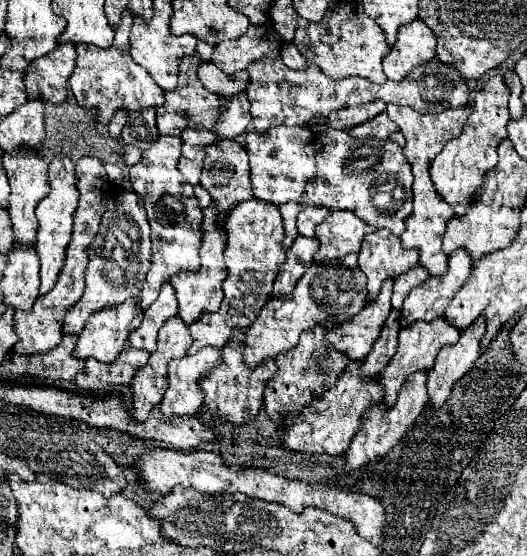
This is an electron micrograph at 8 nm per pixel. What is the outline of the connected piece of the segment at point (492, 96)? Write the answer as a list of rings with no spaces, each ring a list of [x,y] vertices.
[[[502,75],[490,77],[486,81],[486,85],[474,97],[474,111],[468,117],[468,123],[464,125],[462,133],[456,139],[448,141],[430,165],[432,183],[434,183],[436,191],[442,195],[442,199],[454,207],[456,217],[466,215],[466,209],[472,205],[472,201],[482,191],[484,175],[498,161],[496,149],[498,149],[500,141],[508,137],[508,133],[506,133],[506,125],[510,121],[508,97],[510,97],[510,89],[506,87],[504,77]]]

